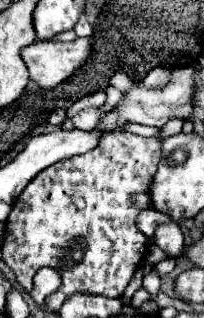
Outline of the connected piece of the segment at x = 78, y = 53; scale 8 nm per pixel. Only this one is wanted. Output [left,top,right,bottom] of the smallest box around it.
[20,38,92,88]

